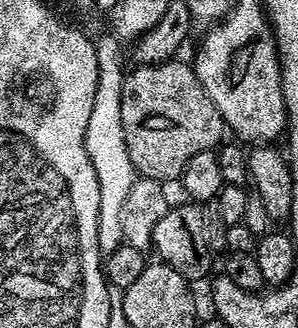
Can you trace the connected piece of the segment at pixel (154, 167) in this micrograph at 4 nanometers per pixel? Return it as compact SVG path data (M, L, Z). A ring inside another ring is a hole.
M171 58L163 61L161 64L144 64L135 67L135 72L127 71L122 81L122 93L120 94L120 122L124 126L124 142L128 146L128 158L132 158L135 173L139 177L147 180L156 180L159 182L174 182L179 179L184 170L184 166L188 166L191 158L201 152L208 152L217 149L223 143L224 125L220 110L216 110L216 102L212 102L212 98L208 98L208 94L204 90L204 86L200 82L200 78L194 73L193 67L189 63L186 64L179 58Z

